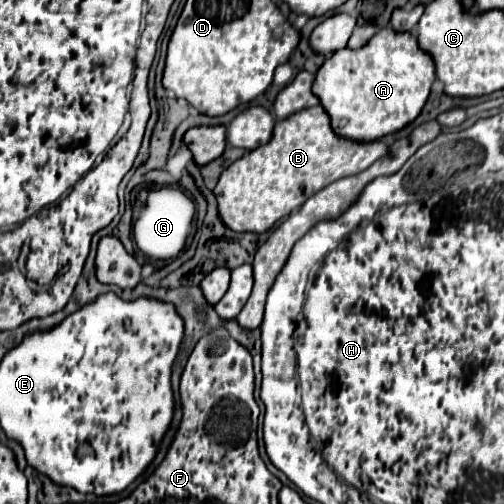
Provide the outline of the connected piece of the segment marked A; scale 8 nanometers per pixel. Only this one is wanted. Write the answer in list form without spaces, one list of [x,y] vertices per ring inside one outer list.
[[[391,27],[379,29],[361,49],[341,49],[331,53],[313,81],[313,93],[319,97],[323,109],[331,117],[331,127],[337,135],[355,141],[373,141],[391,135],[411,123],[423,109],[431,85],[435,81],[435,61],[423,51],[413,33],[399,33]]]

